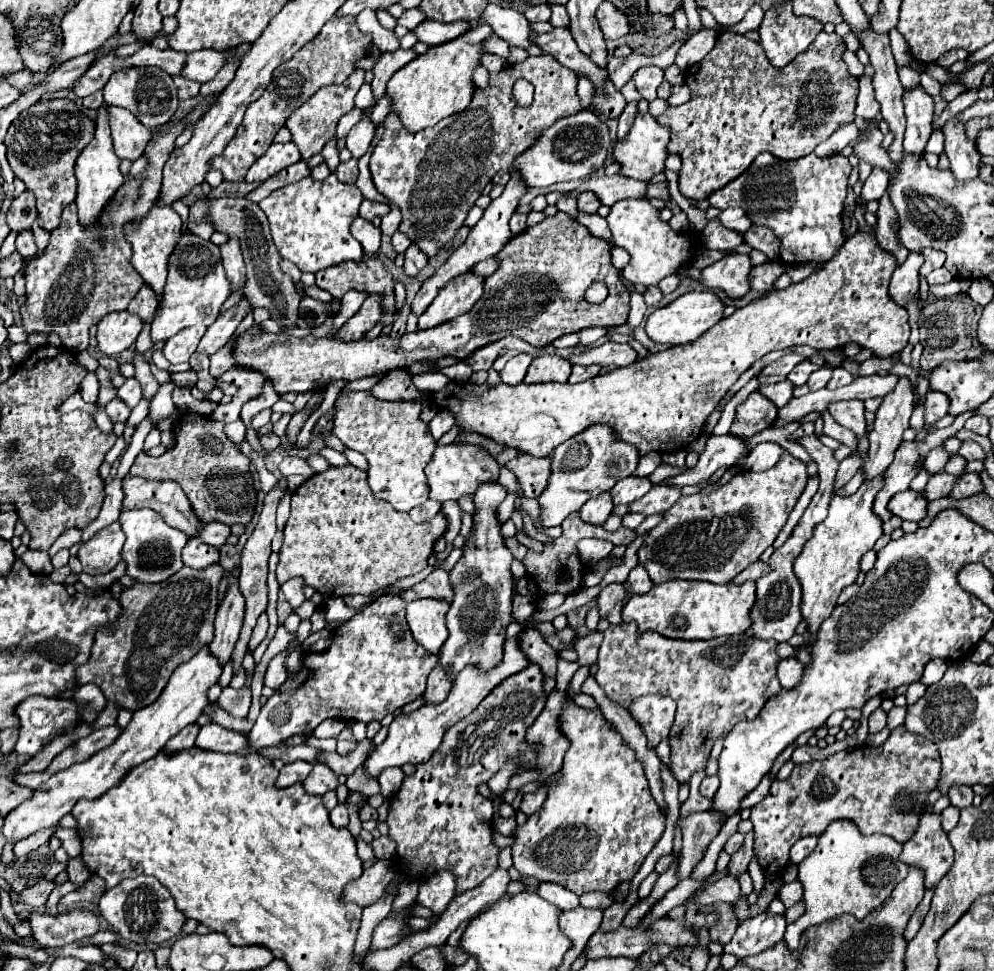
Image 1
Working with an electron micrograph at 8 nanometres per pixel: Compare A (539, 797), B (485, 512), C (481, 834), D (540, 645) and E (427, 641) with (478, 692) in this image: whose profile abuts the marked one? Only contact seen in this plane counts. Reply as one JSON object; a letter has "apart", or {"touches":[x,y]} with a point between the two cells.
{"A":"apart","B":{"touches":[481,670]},"C":{"touches":[471,712]},"D":{"touches":[522,651]},"E":"apart"}

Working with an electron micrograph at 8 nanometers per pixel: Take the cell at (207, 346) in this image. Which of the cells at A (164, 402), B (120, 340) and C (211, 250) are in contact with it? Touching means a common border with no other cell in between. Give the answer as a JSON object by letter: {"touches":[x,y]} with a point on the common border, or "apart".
{"A":"apart","B":"apart","C":{"touches":[214,321]}}

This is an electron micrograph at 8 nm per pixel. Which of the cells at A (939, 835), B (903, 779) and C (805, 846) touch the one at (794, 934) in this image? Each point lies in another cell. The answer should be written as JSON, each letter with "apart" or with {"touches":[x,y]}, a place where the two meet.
{"A":{"touches":[901,859]},"B":{"touches":[860,831]},"C":{"touches":[809,853]}}

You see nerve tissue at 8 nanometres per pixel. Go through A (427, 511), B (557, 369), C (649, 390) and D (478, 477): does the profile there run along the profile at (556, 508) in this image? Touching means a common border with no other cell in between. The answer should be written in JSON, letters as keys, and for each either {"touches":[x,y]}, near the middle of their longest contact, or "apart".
{"A":"apart","B":"apart","C":{"touches":[601,424]},"D":"apart"}

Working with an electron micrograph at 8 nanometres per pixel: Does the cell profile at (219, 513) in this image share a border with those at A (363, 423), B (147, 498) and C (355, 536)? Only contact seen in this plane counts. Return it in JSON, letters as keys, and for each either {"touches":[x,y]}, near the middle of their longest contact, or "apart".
{"A":"apart","B":{"touches":[179,487]},"C":"apart"}

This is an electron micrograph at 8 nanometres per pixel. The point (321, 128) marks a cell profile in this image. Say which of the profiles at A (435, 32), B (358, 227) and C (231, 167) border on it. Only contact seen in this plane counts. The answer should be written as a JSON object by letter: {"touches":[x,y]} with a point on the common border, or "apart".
{"A":"apart","B":"apart","C":{"touches":[316,91]}}

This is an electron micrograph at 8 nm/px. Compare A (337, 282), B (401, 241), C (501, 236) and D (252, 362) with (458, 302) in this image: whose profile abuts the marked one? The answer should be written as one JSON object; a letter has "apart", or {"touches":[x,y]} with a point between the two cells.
{"A":"apart","B":"apart","C":{"touches":[440,289]},"D":{"touches":[460,315]}}

